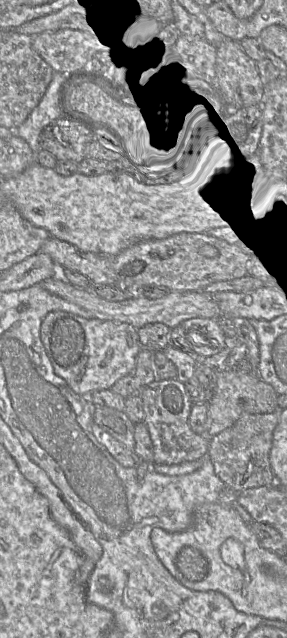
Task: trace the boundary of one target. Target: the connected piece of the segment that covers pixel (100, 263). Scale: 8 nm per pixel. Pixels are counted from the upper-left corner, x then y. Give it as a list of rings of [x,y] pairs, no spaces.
[[[50,236],[40,252],[49,255],[55,264],[86,276],[93,286],[117,285],[118,279],[111,267],[111,257],[83,252],[69,242]]]

